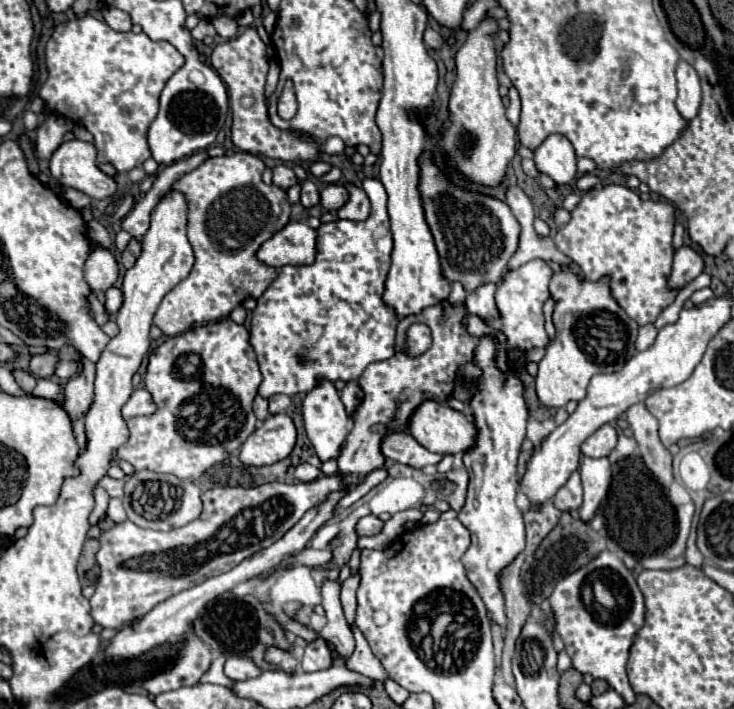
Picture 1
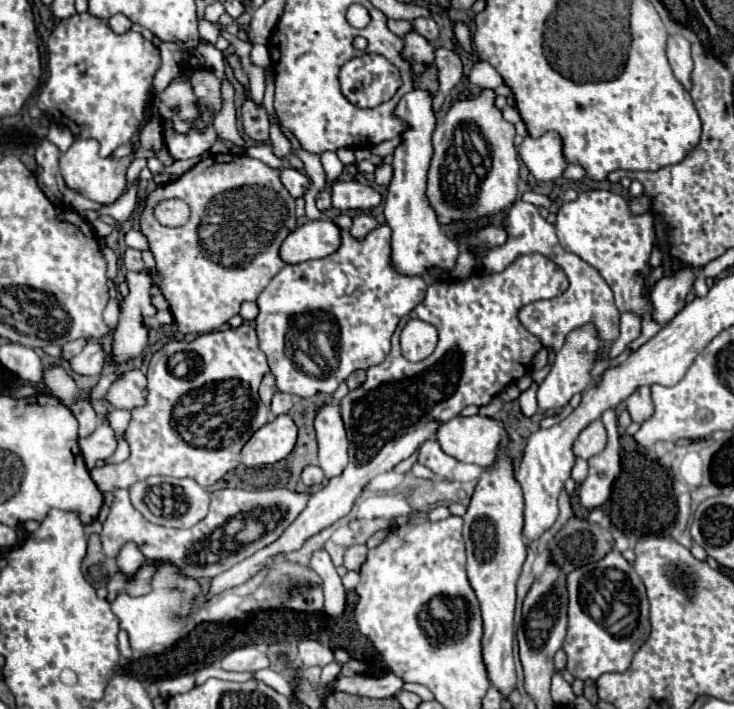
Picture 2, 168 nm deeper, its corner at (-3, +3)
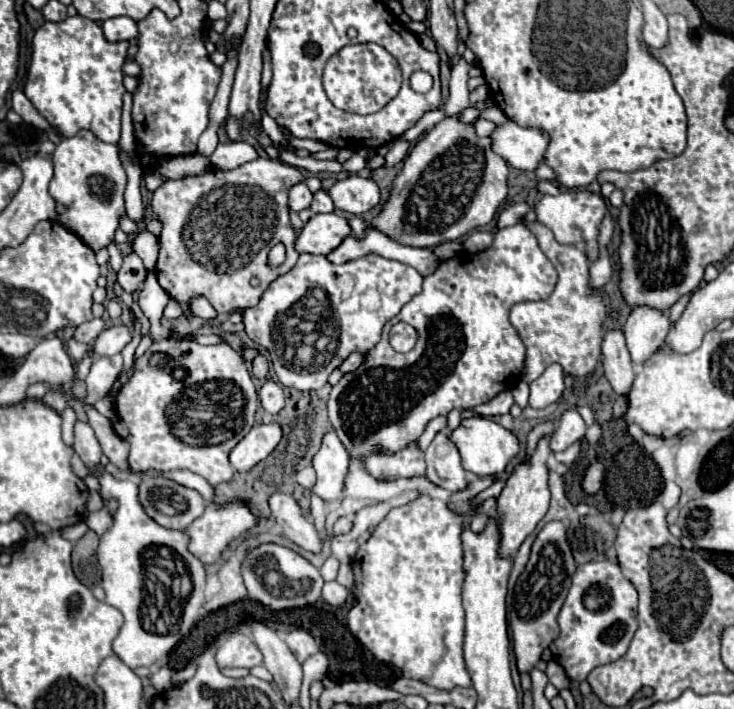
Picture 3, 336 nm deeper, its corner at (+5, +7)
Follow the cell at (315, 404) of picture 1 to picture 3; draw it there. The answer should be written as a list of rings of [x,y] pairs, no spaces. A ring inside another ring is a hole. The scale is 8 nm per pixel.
[[[329,431],[325,435],[319,453],[313,457],[313,469],[317,473],[313,493],[319,495],[325,503],[337,501],[345,487],[345,477],[349,471],[349,453],[337,439],[335,431]]]

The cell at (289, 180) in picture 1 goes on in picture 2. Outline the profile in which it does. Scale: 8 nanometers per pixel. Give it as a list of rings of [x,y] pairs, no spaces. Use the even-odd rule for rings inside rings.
[[[293,167],[281,169],[279,177],[281,177],[283,187],[291,193],[291,197],[301,197],[309,189],[309,177],[305,177],[301,171],[297,171]]]

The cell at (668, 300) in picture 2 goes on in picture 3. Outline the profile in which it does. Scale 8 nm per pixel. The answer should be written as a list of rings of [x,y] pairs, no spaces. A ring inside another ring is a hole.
[[[637,307],[623,325],[625,345],[635,365],[645,363],[665,341],[669,331],[669,317],[651,307]]]

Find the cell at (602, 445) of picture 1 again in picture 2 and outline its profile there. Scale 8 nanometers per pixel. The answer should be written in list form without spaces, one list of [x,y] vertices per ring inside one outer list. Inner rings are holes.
[[[593,421],[589,427],[581,431],[581,435],[575,441],[575,455],[581,459],[589,459],[593,455],[599,455],[603,447],[607,445],[607,431],[601,421]]]

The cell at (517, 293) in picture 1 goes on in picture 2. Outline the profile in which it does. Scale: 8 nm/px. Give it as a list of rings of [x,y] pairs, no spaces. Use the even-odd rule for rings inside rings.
[[[539,253],[519,257],[501,273],[475,273],[465,281],[431,283],[423,303],[419,303],[405,319],[423,319],[435,325],[439,331],[435,351],[427,359],[411,363],[401,355],[401,329],[395,331],[387,359],[369,367],[365,383],[341,399],[341,415],[349,439],[349,463],[343,469],[343,475],[329,479],[321,491],[313,493],[303,513],[275,543],[213,577],[205,597],[211,599],[227,589],[243,585],[279,553],[301,549],[309,537],[351,511],[353,501],[363,493],[367,481],[391,471],[399,461],[411,457],[423,441],[431,439],[439,423],[459,415],[467,405],[487,405],[505,385],[529,373],[531,359],[543,345],[523,327],[523,323],[519,323],[519,311],[527,303],[561,295],[567,289],[567,283],[563,269]]]

